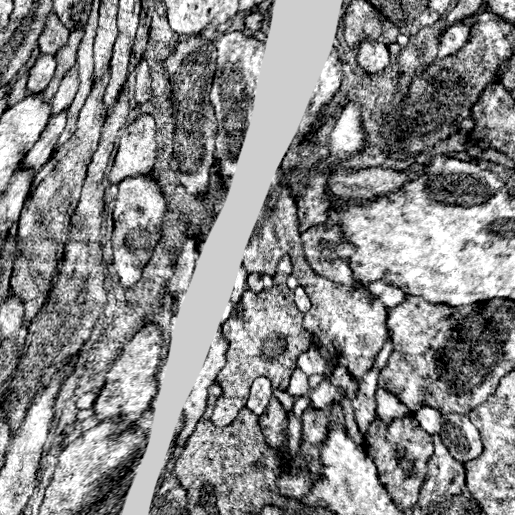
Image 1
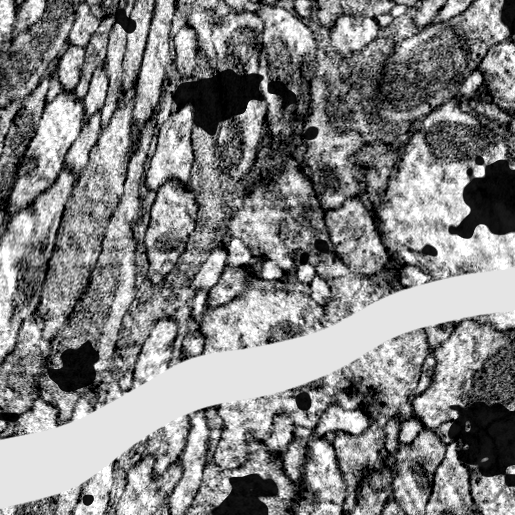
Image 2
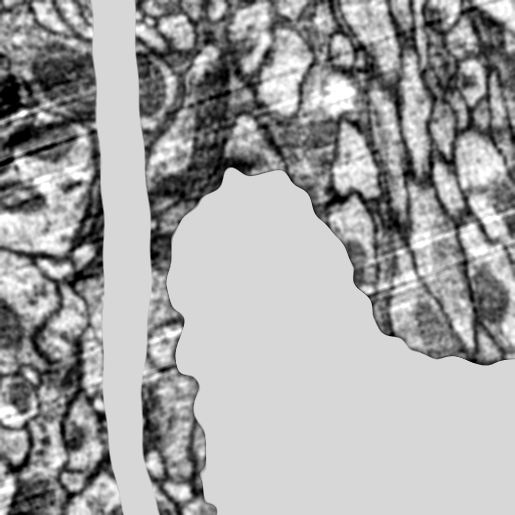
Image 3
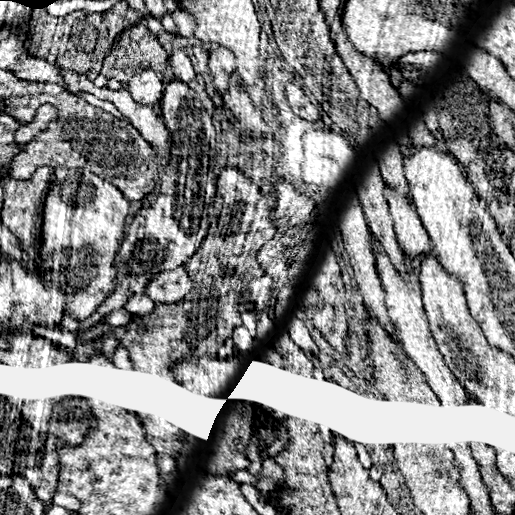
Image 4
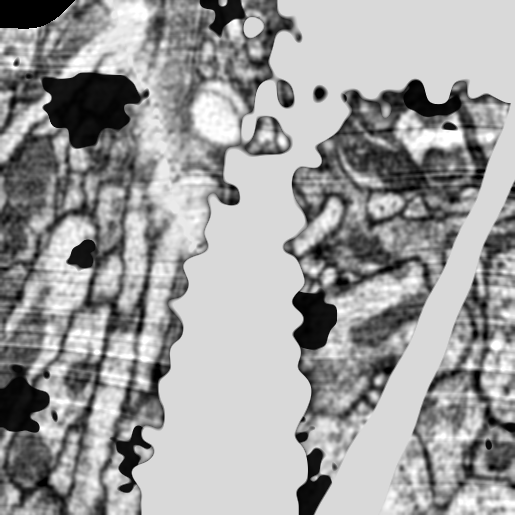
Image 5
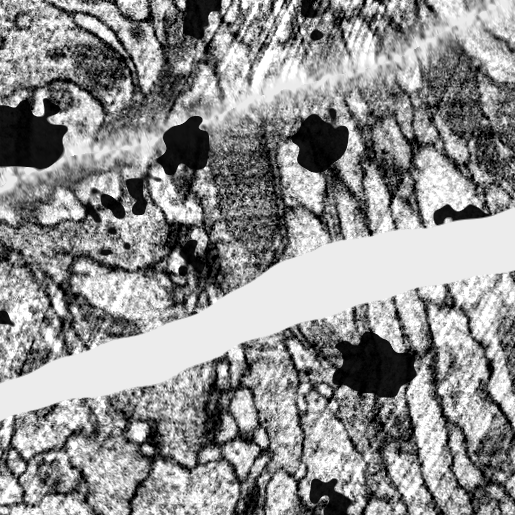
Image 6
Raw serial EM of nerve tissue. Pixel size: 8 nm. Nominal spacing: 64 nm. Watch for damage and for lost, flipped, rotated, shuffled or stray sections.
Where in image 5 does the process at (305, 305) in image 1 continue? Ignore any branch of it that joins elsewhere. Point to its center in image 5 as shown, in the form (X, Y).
(330, 279)

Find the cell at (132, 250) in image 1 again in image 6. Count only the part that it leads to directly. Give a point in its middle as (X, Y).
(327, 326)

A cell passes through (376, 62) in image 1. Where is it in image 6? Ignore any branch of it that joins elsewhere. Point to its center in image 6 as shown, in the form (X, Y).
(134, 2)

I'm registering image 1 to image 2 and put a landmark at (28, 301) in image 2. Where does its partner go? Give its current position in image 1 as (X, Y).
(0, 294)

